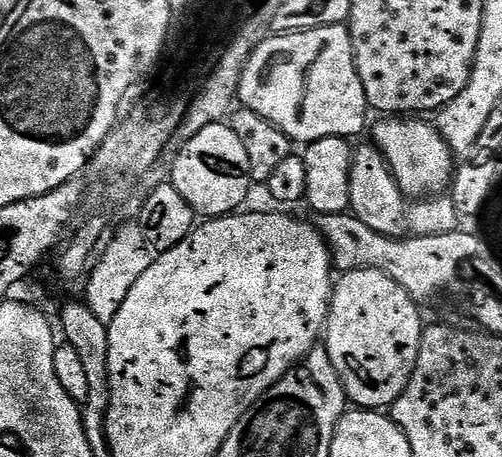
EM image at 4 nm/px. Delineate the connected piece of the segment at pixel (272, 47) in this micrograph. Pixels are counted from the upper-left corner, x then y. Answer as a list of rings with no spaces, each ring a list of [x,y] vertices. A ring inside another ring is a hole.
[[[337,23],[291,35],[271,34],[250,55],[239,79],[237,102],[272,121],[295,144],[324,137],[349,140],[366,127],[366,98],[352,49],[349,26]]]

